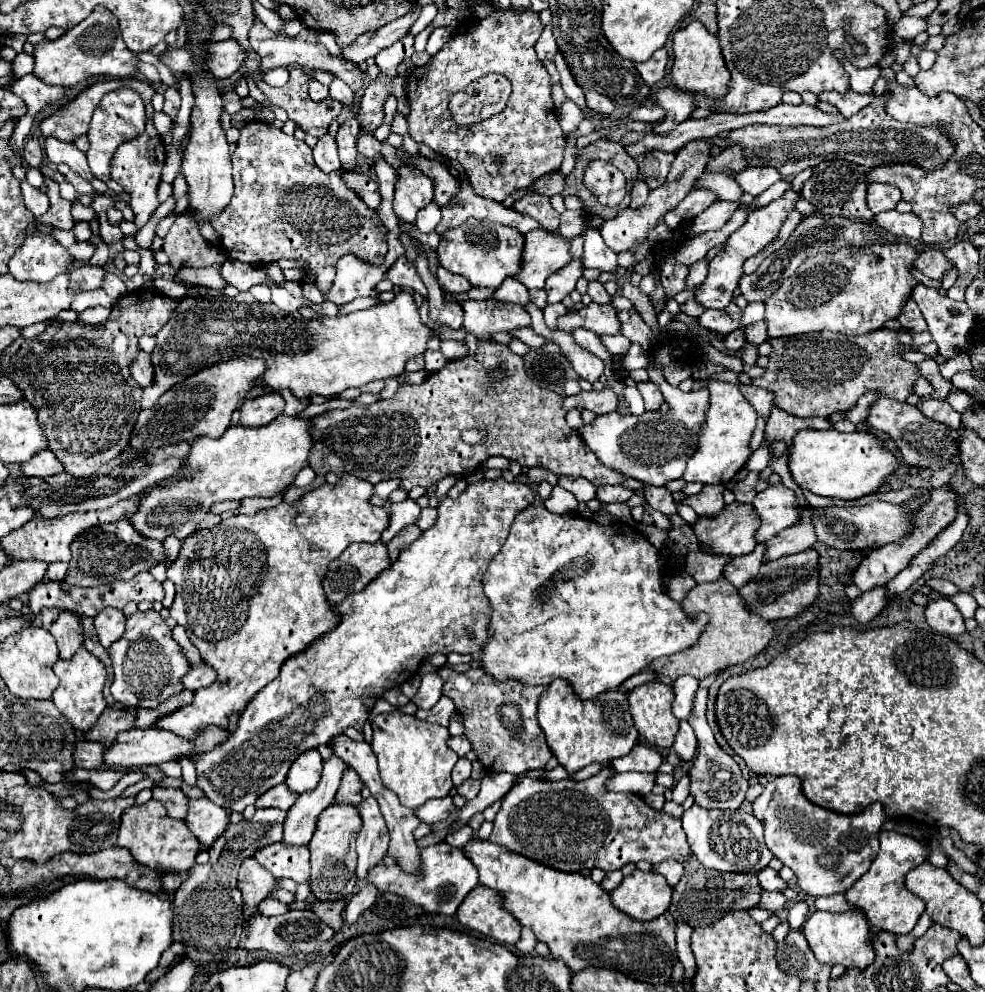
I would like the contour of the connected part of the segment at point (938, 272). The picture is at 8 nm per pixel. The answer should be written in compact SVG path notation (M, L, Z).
M927 249L927 251L919 253L919 257L915 259L913 265L919 271L923 271L929 279L935 279L935 281L941 281L943 273L953 267L953 263L947 261L947 257L943 255L941 249Z

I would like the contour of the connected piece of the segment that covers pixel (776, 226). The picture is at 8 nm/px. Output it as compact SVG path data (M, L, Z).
M789 187L783 197L775 199L775 201L769 203L767 207L755 209L755 211L749 215L747 223L745 223L741 229L737 229L737 231L727 239L727 243L725 243L725 247L723 247L721 251L719 251L717 247L707 251L705 259L709 261L709 273L707 273L705 281L703 281L703 283L697 287L697 291L695 291L695 301L697 301L701 307L723 311L723 309L731 303L733 291L735 291L735 287L737 287L737 283L739 283L739 279L741 279L741 275L743 275L743 263L745 263L749 257L757 255L767 243L771 243L771 241L777 237L781 225L785 223L787 215L795 209L795 205L797 205L799 199L801 199L801 195L799 195L797 191L793 191L793 187Z

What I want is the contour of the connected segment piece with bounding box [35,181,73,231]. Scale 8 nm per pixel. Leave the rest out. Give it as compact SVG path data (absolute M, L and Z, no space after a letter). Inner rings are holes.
M47 181L49 185L49 191L47 191L47 197L51 201L51 207L49 211L35 219L37 223L47 223L47 225L53 225L57 229L65 229L65 231L71 231L73 229L73 219L71 219L71 203L61 199L59 197L59 185L55 181Z

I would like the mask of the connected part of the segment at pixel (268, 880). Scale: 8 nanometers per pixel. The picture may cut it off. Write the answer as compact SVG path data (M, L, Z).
M247 857L243 863L241 863L241 869L239 869L239 891L243 895L243 901L245 901L245 915L251 917L257 913L257 903L261 903L267 893L271 891L271 887L275 885L275 877L271 873L265 873L265 869L253 859L253 857Z

